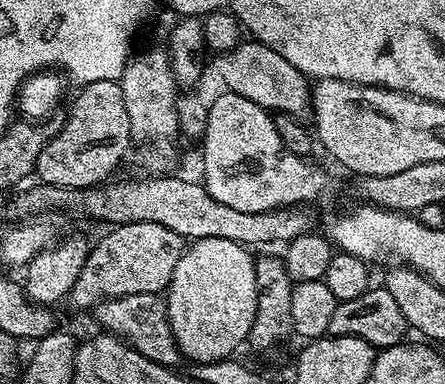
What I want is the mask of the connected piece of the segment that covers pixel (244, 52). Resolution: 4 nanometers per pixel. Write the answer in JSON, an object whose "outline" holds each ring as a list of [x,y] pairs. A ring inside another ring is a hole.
{"outline":[[[242,40],[234,48],[215,57],[213,65],[223,77],[229,93],[245,96],[262,107],[263,110],[278,114],[304,116],[312,105],[312,90],[309,79],[305,78],[290,60],[278,56],[274,48],[255,40]]]}

